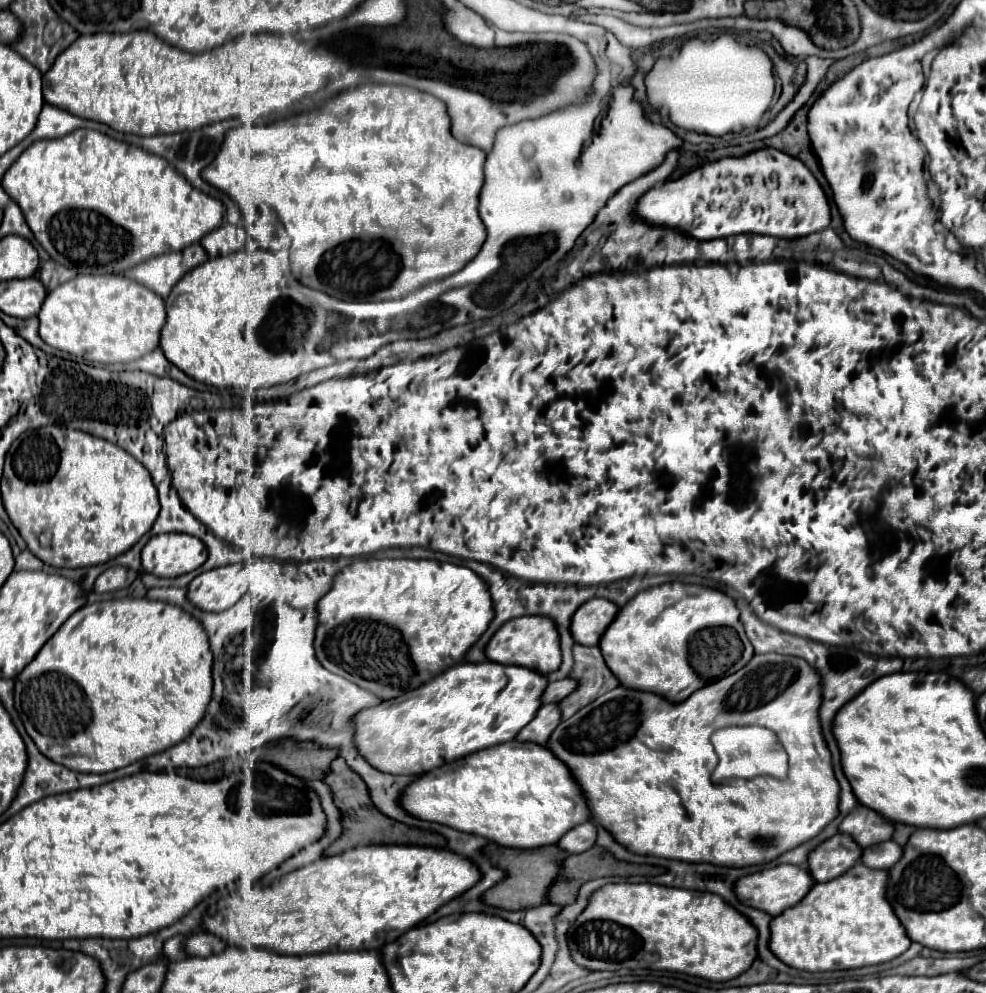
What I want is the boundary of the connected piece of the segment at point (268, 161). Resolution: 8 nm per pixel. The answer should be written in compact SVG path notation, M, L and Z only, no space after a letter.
M358 84L354 88L342 90L338 96L334 96L316 110L294 114L266 126L238 126L228 130L216 158L202 170L202 178L240 204L242 190L246 194L260 194L264 204L268 204L276 212L278 220L292 240L290 270L300 284L336 296L340 300L394 300L404 298L406 294L428 282L452 276L454 272L462 270L482 248L482 242L486 240L486 230L478 216L478 194L484 182L484 160L484 150L462 144L450 134L446 104L438 102L438 98L434 98L432 94L400 84Z

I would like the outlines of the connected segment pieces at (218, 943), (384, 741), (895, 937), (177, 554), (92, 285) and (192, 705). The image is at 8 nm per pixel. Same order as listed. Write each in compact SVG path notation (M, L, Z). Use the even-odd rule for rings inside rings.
M208 932L190 934L184 940L184 952L188 956L210 956L210 954L222 952L224 948L226 948L226 944Z
M460 662L416 690L354 714L354 744L372 768L418 776L472 752L514 740L536 714L538 694L544 688L546 678L522 666Z
M854 864L846 874L824 884L814 884L798 906L772 918L772 954L784 964L808 972L862 968L890 962L904 954L912 942L906 938L906 930L902 930L902 924L894 918L890 906L886 906L882 882L886 882L886 870L870 870Z
M158 534L148 540L140 558L144 572L174 578L200 568L208 558L208 550L190 534Z
M78 274L48 292L38 312L40 338L62 352L100 364L132 362L158 346L166 320L164 300L152 290L114 274Z
M148 598L86 604L68 618L18 676L16 712L38 750L74 772L104 774L180 742L202 720L212 696L212 652L202 630L178 606Z

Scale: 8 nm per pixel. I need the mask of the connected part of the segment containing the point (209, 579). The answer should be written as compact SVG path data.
M230 564L230 566L222 566L222 568L214 568L208 572L198 574L190 584L188 584L188 600L204 610L204 612L222 612L228 610L230 606L234 606L246 592L246 582L242 580L240 572L242 572L244 564Z

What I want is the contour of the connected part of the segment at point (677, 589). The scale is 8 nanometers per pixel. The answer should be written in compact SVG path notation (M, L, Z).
M680 582L636 594L604 632L600 650L622 686L658 694L668 702L684 702L698 688L744 668L754 656L734 600L706 586Z

